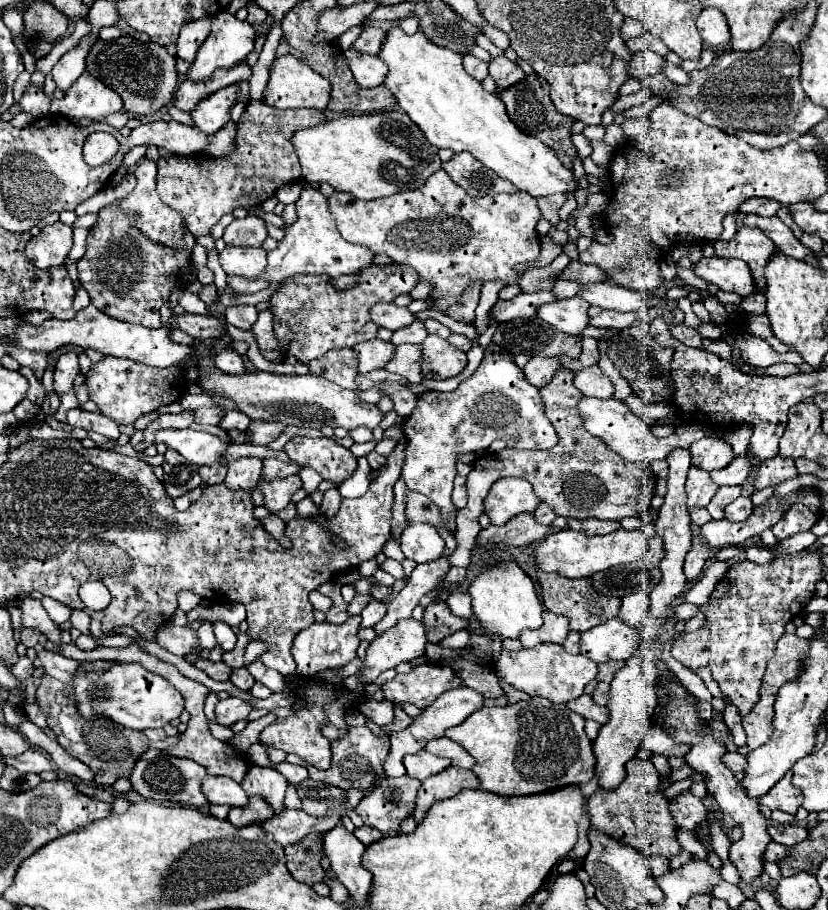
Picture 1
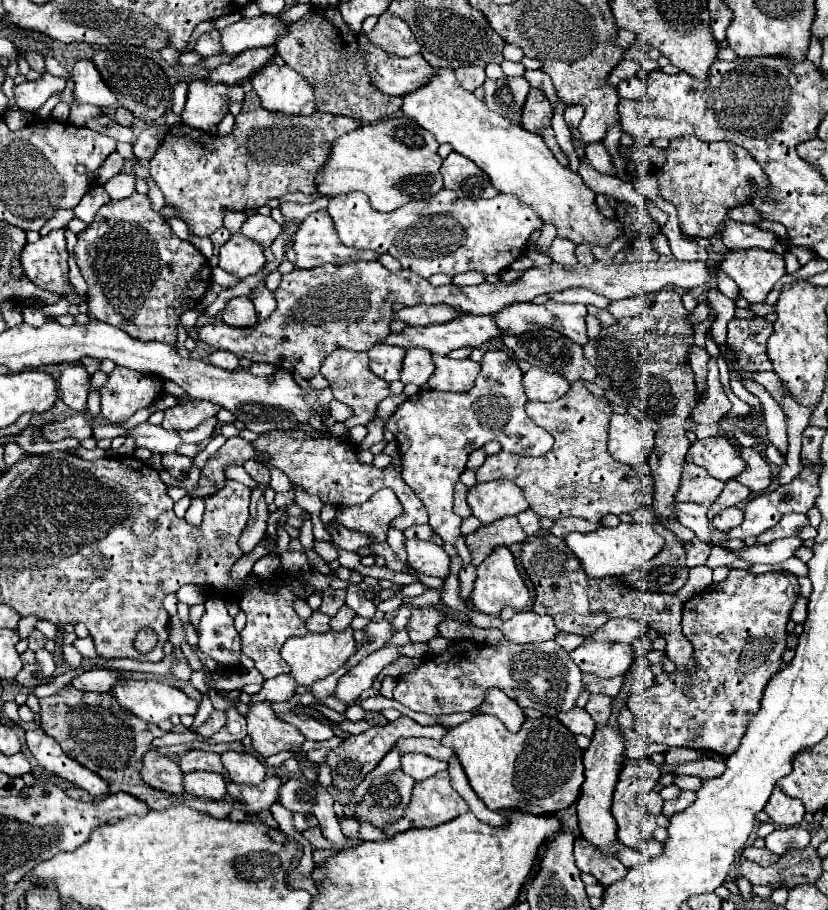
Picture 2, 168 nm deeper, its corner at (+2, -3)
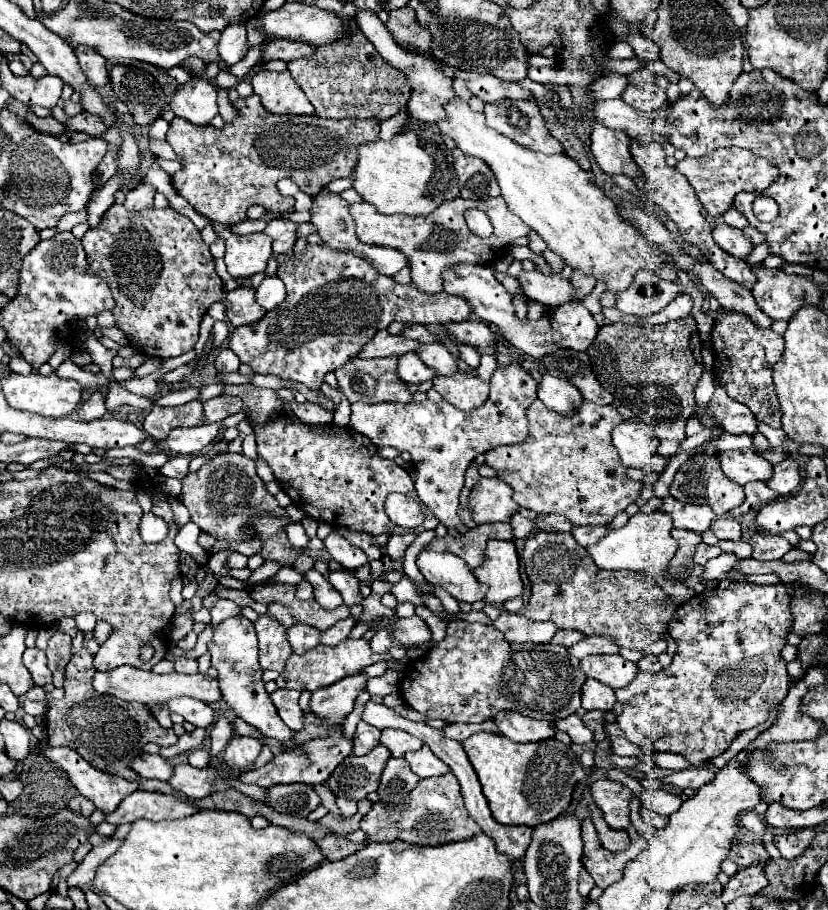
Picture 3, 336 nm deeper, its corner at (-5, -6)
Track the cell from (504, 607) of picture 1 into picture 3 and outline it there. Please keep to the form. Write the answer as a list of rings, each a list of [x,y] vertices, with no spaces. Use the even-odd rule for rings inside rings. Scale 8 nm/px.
[[[489,540],[483,562],[473,568],[479,582],[489,586],[487,604],[503,606],[505,600],[521,596],[523,582],[519,576],[519,558],[511,540]]]

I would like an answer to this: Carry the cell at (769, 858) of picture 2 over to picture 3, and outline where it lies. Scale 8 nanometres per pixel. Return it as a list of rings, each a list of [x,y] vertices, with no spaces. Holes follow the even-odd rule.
[[[753,842],[753,844],[739,844],[739,846],[733,846],[729,850],[729,860],[733,860],[737,866],[741,868],[747,868],[751,864],[757,864],[759,860],[769,860],[765,848],[761,842]]]

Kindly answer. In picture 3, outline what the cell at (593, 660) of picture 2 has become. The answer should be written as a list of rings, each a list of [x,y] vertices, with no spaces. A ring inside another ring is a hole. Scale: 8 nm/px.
[[[617,654],[583,658],[581,670],[587,678],[595,678],[613,690],[627,686],[637,674],[637,666],[633,662],[627,662],[625,658],[621,658]]]

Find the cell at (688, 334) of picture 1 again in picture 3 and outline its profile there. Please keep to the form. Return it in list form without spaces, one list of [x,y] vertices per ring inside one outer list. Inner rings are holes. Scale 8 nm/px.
[[[715,384],[713,400],[707,406],[715,412],[715,420],[719,420],[719,424],[723,424],[723,428],[729,434],[735,434],[735,436],[739,436],[739,434],[755,436],[757,434],[755,416],[749,412],[747,406],[731,400],[727,396],[727,392],[723,392],[721,386]]]

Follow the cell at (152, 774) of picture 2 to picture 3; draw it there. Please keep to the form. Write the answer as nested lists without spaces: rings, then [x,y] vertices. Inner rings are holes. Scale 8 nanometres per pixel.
[[[141,752],[131,762],[131,770],[141,778],[157,778],[157,780],[169,780],[171,778],[171,764],[167,760],[163,760],[159,754]]]

